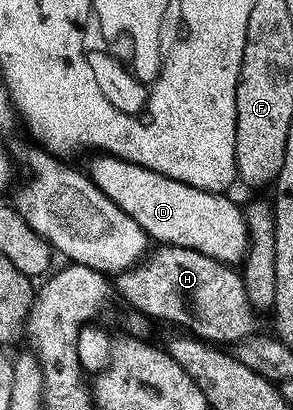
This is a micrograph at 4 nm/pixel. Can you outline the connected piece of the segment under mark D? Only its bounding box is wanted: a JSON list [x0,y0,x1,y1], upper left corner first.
[86,154,248,265]

